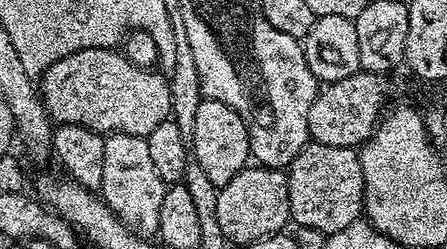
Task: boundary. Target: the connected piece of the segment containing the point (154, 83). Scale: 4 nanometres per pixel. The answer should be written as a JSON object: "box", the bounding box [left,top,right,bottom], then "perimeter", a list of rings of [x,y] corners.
{"box":[39,47,172,137],"perimeter":[[[92,47],[71,53],[48,67],[45,74],[40,76],[39,94],[54,124],[70,123],[102,133],[118,131],[147,137],[151,129],[155,129],[155,125],[170,118],[172,109],[169,80],[159,72],[160,70],[140,67],[127,61],[127,57],[120,50],[111,47]]]}

